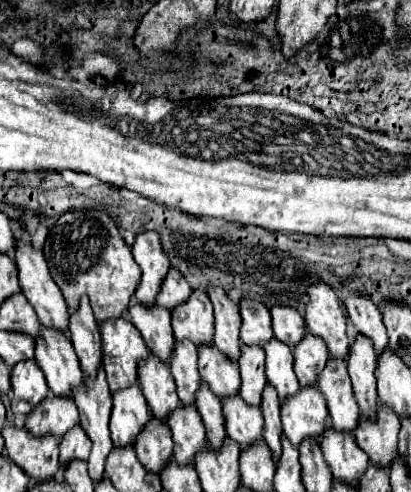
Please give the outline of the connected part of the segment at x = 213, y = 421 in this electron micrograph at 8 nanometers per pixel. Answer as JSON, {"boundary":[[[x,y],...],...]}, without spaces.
{"boundary":[[[202,383],[202,391],[198,391],[196,407],[206,425],[210,447],[214,447],[214,451],[220,451],[220,447],[226,439],[222,403],[220,403],[220,399],[214,399],[214,393],[210,389],[206,389],[206,383]]]}

